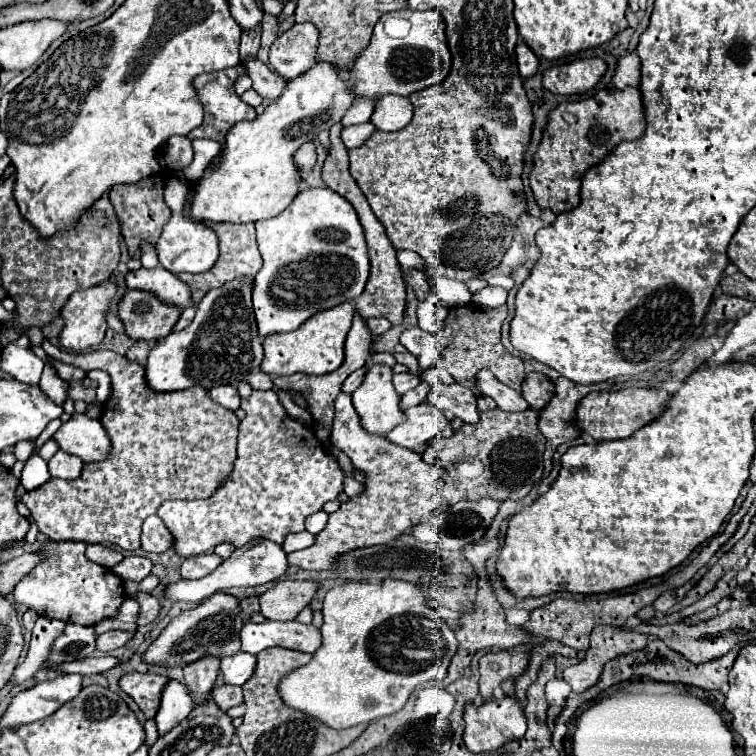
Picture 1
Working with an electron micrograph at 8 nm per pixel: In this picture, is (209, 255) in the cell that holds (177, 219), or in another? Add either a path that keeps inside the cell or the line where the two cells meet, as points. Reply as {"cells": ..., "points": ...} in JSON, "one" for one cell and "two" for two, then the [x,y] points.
{"cells":"one","points":[[202,249]]}

